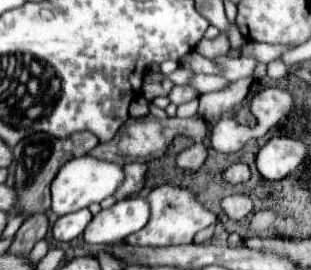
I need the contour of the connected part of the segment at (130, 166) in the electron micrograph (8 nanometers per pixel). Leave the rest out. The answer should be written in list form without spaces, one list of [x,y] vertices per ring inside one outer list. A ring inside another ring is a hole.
[[[132,161],[132,163],[126,163],[124,165],[124,171],[126,171],[124,185],[120,185],[120,191],[114,193],[114,197],[118,201],[120,199],[128,199],[130,195],[138,193],[144,187],[144,177],[146,177],[148,165],[144,161]]]

